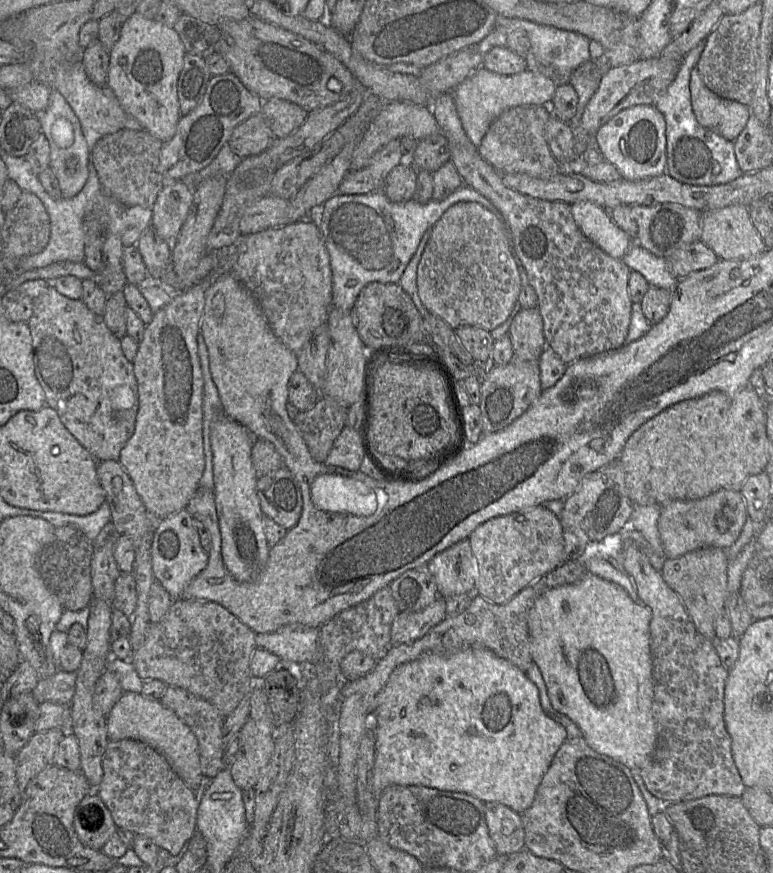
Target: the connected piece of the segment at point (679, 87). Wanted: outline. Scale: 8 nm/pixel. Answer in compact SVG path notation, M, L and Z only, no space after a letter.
M702 41L686 54L674 81L655 107L664 115L666 122L666 173L681 183L714 186L731 182L743 172L735 156L734 141L729 141L703 127L693 112L690 93L691 71L697 67L704 47L705 43Z

